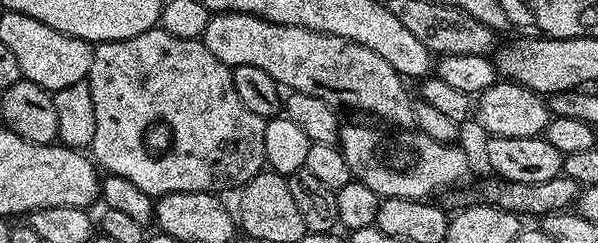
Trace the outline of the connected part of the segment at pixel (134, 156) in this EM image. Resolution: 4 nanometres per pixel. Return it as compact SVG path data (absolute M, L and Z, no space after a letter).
M155 26L150 31L140 34L136 38L128 38L127 40L110 40L106 44L99 44L94 49L94 57L92 58L92 70L88 77L88 83L92 90L92 104L96 106L96 138L92 145L92 156L96 161L99 169L105 170L111 176L119 176L120 178L128 178L128 182L132 182L136 186L140 186L140 190L144 190L151 198L159 196L167 196L173 192L213 192L215 194L225 193L225 188L237 189L239 186L247 184L249 180L257 172L263 171L267 167L266 155L264 154L264 130L266 129L266 120L261 116L252 114L252 110L248 110L248 106L244 106L244 102L240 102L240 94L236 94L236 86L232 82L232 71L227 68L224 62L220 62L216 58L216 54L212 54L212 50L208 50L201 39L185 40L184 38L176 38L172 34L168 34L161 28Z

